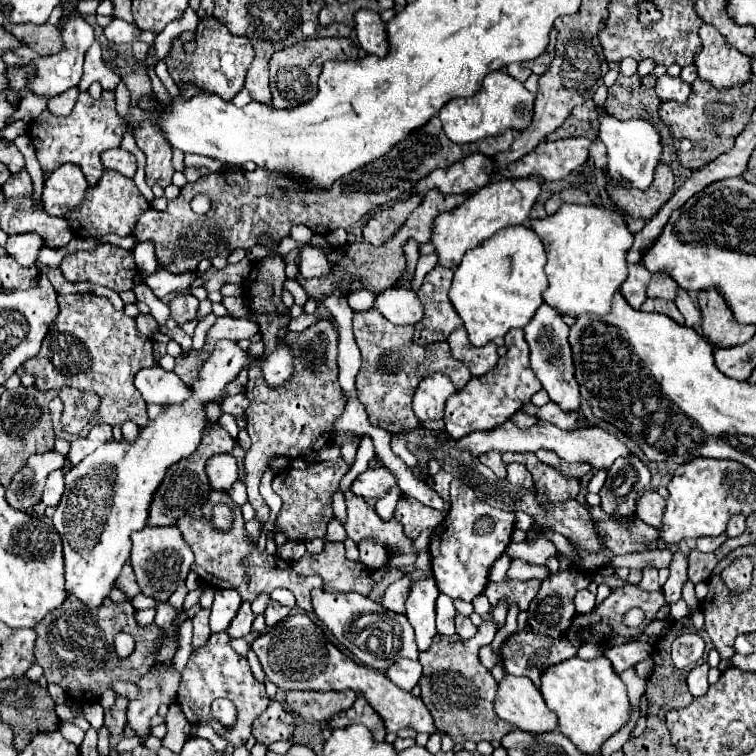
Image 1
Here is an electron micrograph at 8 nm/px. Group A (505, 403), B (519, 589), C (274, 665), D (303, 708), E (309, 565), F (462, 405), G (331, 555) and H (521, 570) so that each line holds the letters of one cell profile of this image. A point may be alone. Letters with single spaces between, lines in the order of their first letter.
A F
B
C
D
E G
H

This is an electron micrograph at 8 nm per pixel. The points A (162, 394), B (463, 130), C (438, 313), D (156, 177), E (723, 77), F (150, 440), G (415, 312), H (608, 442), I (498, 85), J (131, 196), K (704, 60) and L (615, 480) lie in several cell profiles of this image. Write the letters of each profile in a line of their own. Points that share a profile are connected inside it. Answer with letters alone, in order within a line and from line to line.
A
B I
C
D
E K
F
G
H
J
L

